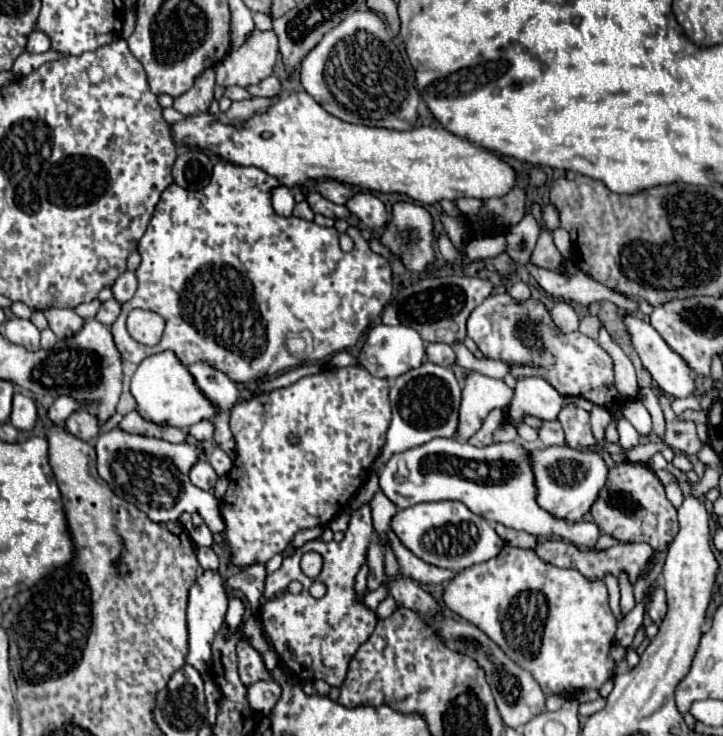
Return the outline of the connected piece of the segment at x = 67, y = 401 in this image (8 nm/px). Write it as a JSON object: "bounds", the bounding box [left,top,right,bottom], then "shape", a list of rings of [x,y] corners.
{"bounds":[48,396,80,426],"shape":[[[66,396],[56,398],[54,404],[52,404],[50,410],[48,410],[48,418],[50,418],[50,422],[54,422],[56,426],[64,426],[66,418],[68,418],[78,406],[80,406],[80,404],[74,402],[72,398],[66,398]]]}

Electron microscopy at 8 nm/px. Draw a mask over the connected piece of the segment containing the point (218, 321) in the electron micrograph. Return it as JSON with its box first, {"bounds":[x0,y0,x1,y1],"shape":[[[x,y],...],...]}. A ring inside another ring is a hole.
{"bounds":[110,160,392,384],"shape":[[[220,160],[214,166],[214,178],[208,188],[190,192],[182,190],[178,184],[170,184],[162,192],[148,230],[138,242],[142,256],[142,264],[136,270],[138,290],[130,302],[122,304],[122,314],[110,328],[124,360],[140,364],[150,354],[172,350],[184,366],[206,362],[236,384],[254,384],[302,362],[286,348],[290,332],[300,334],[308,330],[312,334],[314,352],[310,360],[322,360],[352,348],[366,334],[368,326],[382,314],[392,298],[390,262],[370,250],[360,228],[348,228],[354,248],[342,252],[336,228],[322,228],[302,218],[282,218],[274,214],[272,190],[276,186],[280,186],[280,182],[274,176],[254,166],[234,166]],[[134,308],[156,312],[166,320],[162,342],[144,346],[126,332],[126,316]]]}

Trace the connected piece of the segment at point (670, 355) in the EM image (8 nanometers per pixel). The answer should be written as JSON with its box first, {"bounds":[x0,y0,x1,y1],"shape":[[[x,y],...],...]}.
{"bounds":[626,316,696,398],"shape":[[[626,316],[626,326],[628,326],[628,332],[630,332],[630,336],[632,336],[632,344],[634,344],[634,348],[638,350],[638,354],[640,354],[640,358],[642,358],[642,364],[644,364],[644,368],[652,374],[652,380],[666,392],[666,394],[670,394],[670,396],[674,396],[674,398],[688,398],[688,396],[692,396],[694,394],[694,388],[696,388],[696,374],[694,374],[694,370],[686,364],[686,360],[680,356],[680,354],[676,354],[668,344],[666,344],[666,340],[650,326],[650,324],[646,324],[644,320],[640,320],[640,318],[636,318],[636,316]]]}

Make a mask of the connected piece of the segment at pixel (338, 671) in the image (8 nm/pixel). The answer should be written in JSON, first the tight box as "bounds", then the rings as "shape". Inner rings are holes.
{"bounds":[262,504,378,686],"shape":[[[364,504],[352,514],[342,542],[324,544],[322,540],[312,540],[298,548],[292,556],[284,558],[282,566],[276,572],[268,574],[266,588],[272,588],[272,596],[266,596],[268,602],[262,606],[262,630],[270,646],[280,656],[282,666],[290,668],[290,674],[296,680],[326,680],[330,686],[340,686],[346,678],[350,660],[374,632],[374,626],[378,622],[374,612],[364,608],[362,602],[356,602],[354,594],[354,576],[366,562],[366,548],[372,540],[372,534],[374,528],[370,504]],[[312,550],[324,558],[324,566],[318,578],[308,578],[300,570],[302,554]],[[292,580],[298,580],[302,584],[300,594],[288,592],[288,584]],[[314,580],[324,582],[328,588],[326,596],[320,600],[312,598],[308,592]]]}

